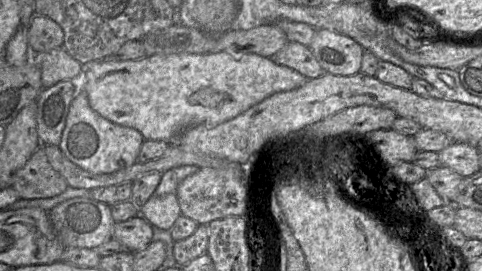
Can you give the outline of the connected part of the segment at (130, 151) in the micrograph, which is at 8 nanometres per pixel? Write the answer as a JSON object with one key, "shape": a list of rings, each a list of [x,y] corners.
{"shape":[[[85,92],[74,97],[67,114],[59,149],[74,164],[93,174],[114,173],[132,166],[144,141],[136,129],[113,123],[89,105]]]}

